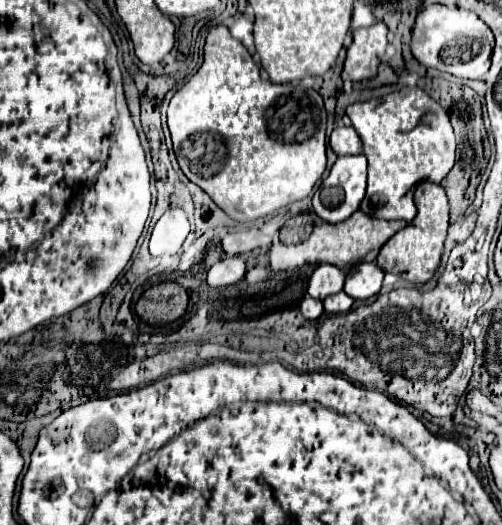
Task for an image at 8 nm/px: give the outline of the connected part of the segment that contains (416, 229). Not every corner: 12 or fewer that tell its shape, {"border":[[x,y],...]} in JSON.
{"border":[[441,185],[415,187],[415,219],[381,247],[377,265],[423,285],[449,227]]}

